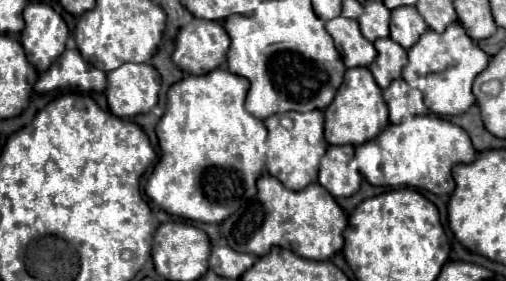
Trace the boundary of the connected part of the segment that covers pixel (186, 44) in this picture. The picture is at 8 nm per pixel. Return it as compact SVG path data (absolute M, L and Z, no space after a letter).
M193 18L175 40L173 62L187 74L207 74L225 62L229 36L221 22Z

